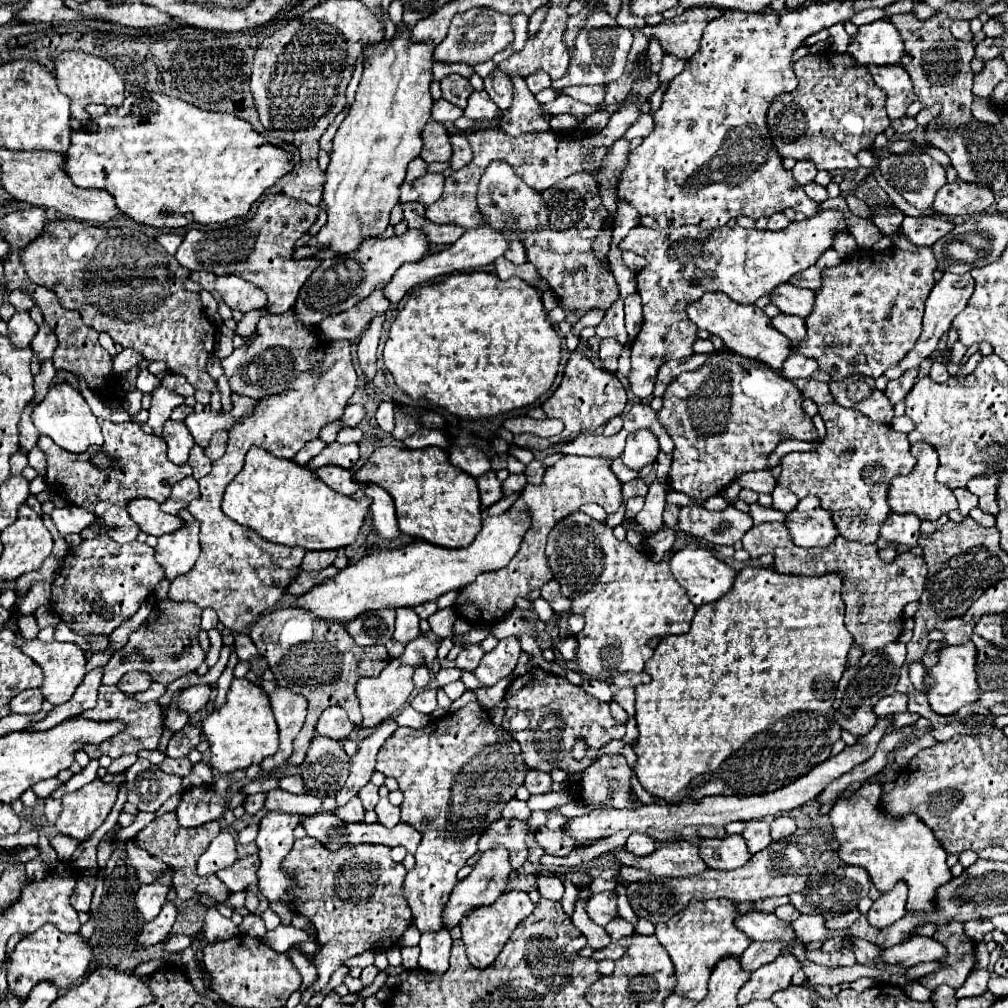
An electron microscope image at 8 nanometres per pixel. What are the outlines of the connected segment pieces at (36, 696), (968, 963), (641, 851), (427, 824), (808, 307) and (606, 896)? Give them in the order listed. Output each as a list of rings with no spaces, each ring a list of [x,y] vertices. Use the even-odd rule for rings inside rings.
[[[26,690],[20,696],[14,696],[10,700],[10,712],[14,712],[14,714],[36,714],[36,712],[40,712],[42,698],[44,696],[38,690]]]
[[[958,922],[944,924],[934,938],[948,948],[948,956],[942,958],[946,966],[930,976],[922,976],[918,982],[930,990],[936,990],[940,984],[960,988],[974,966],[974,942],[964,936],[962,924]]]
[[[632,834],[632,836],[628,836],[624,848],[628,852],[632,852],[634,856],[646,856],[656,850],[656,842],[646,834]]]
[[[466,704],[464,708],[460,708],[460,710],[456,710],[454,714],[450,714],[450,716],[444,716],[444,718],[440,718],[440,720],[432,720],[430,724],[426,724],[424,728],[418,728],[418,730],[414,730],[414,728],[398,728],[396,732],[394,732],[394,736],[390,736],[390,740],[386,740],[386,744],[380,748],[380,752],[378,752],[378,760],[376,760],[376,770],[380,770],[380,772],[384,772],[384,776],[392,776],[392,778],[396,778],[398,780],[398,786],[400,786],[400,790],[404,792],[404,802],[402,802],[402,820],[404,822],[408,822],[408,824],[414,824],[420,832],[422,832],[422,842],[420,842],[420,846],[418,846],[418,852],[414,854],[416,856],[416,866],[414,866],[414,870],[412,872],[408,872],[406,874],[406,880],[404,880],[404,900],[408,902],[408,906],[410,906],[410,910],[412,910],[412,918],[414,918],[414,926],[420,930],[420,932],[438,932],[444,924],[442,924],[442,912],[444,912],[444,906],[446,906],[446,902],[448,902],[448,898],[450,898],[450,892],[452,892],[452,888],[454,888],[454,884],[458,882],[458,878],[456,878],[456,874],[458,874],[458,870],[466,864],[466,860],[478,850],[478,840],[480,840],[480,836],[482,836],[482,832],[486,830],[486,826],[490,824],[490,822],[494,822],[494,818],[498,820],[500,818],[500,814],[502,814],[502,804],[506,804],[506,800],[510,800],[510,798],[514,798],[514,794],[516,794],[516,790],[518,790],[518,786],[524,782],[524,776],[526,776],[526,764],[524,764],[524,760],[522,760],[522,754],[520,754],[520,744],[516,742],[516,740],[508,740],[506,744],[504,742],[500,742],[502,738],[496,734],[496,726],[490,722],[490,718],[486,716],[486,712],[478,706],[478,704]],[[480,752],[492,752],[492,754],[486,754],[486,760],[480,760]]]
[[[780,284],[774,292],[770,292],[772,304],[776,304],[784,314],[794,314],[806,318],[814,310],[816,294],[806,288],[798,288],[792,284]]]
[[[606,890],[606,892],[594,894],[590,898],[590,902],[586,904],[586,912],[598,926],[606,926],[614,918],[618,918],[618,904],[616,902],[618,902],[618,892]]]

